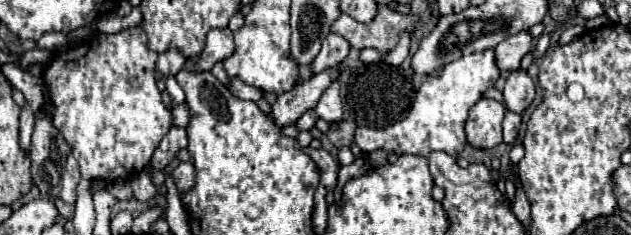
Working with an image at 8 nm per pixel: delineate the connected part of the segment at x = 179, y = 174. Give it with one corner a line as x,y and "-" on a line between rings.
182,162
174,168
172,178
178,186
178,190
190,190
190,186
194,186
194,166
190,162

